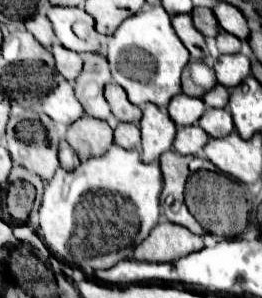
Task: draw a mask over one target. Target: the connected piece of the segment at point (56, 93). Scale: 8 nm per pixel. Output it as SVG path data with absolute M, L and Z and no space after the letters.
M57 76L57 88L49 92L43 100L43 110L49 118L53 118L59 124L73 124L75 120L85 116L83 106L73 94L71 82L67 82L63 76Z

